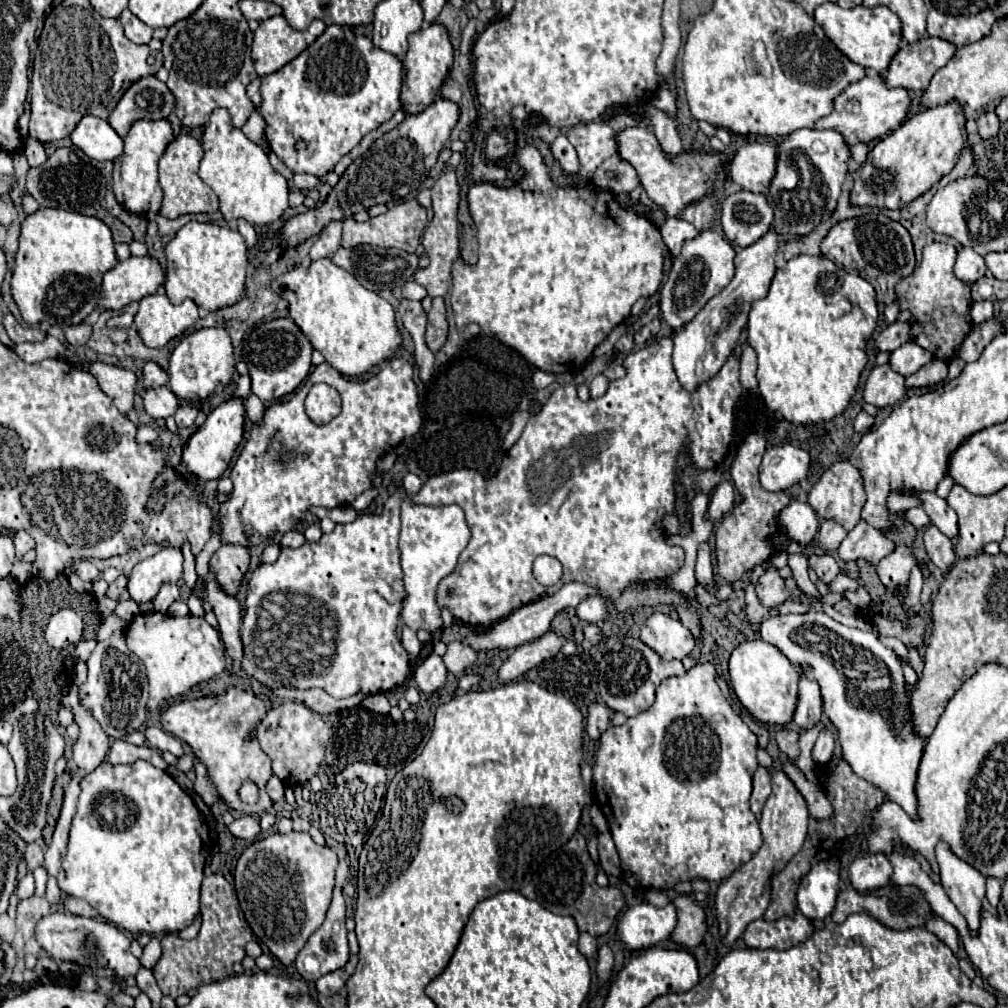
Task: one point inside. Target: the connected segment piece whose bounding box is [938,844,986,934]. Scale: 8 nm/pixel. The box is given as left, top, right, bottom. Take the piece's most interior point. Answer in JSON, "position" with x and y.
{"position":[965,886]}

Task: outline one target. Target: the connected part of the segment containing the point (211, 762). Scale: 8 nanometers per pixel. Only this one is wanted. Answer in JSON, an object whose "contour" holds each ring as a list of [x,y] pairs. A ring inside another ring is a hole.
{"contour":[[[230,686],[220,696],[184,700],[184,702],[170,706],[162,714],[160,722],[166,732],[186,742],[192,748],[194,756],[206,764],[208,780],[218,790],[222,804],[242,814],[254,816],[254,814],[272,810],[272,802],[266,794],[266,782],[272,776],[270,758],[262,752],[258,740],[250,740],[252,728],[264,718],[264,714],[266,714],[266,702],[262,698],[258,698],[256,694],[240,686]],[[244,780],[252,780],[260,788],[260,800],[252,806],[244,804],[238,798],[238,788]]]}

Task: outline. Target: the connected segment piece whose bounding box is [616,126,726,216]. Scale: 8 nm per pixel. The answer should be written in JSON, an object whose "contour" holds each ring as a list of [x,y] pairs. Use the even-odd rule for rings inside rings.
{"contour":[[[638,126],[616,132],[616,152],[618,152],[620,160],[634,166],[644,192],[648,194],[648,198],[654,204],[658,204],[666,212],[666,216],[678,216],[684,206],[698,202],[708,192],[710,182],[714,178],[726,178],[726,170],[724,170],[726,156],[724,154],[720,154],[720,152],[706,154],[706,152],[694,150],[694,152],[684,152],[670,160],[660,150],[656,136]]]}

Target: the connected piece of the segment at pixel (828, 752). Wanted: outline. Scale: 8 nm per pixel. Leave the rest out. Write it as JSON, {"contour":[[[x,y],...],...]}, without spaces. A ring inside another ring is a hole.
{"contour":[[[830,726],[822,728],[820,730],[820,736],[814,744],[814,750],[812,750],[812,758],[818,766],[824,766],[830,758],[832,758],[832,752],[834,752],[834,746],[836,746],[836,736],[834,736],[834,730]]]}

